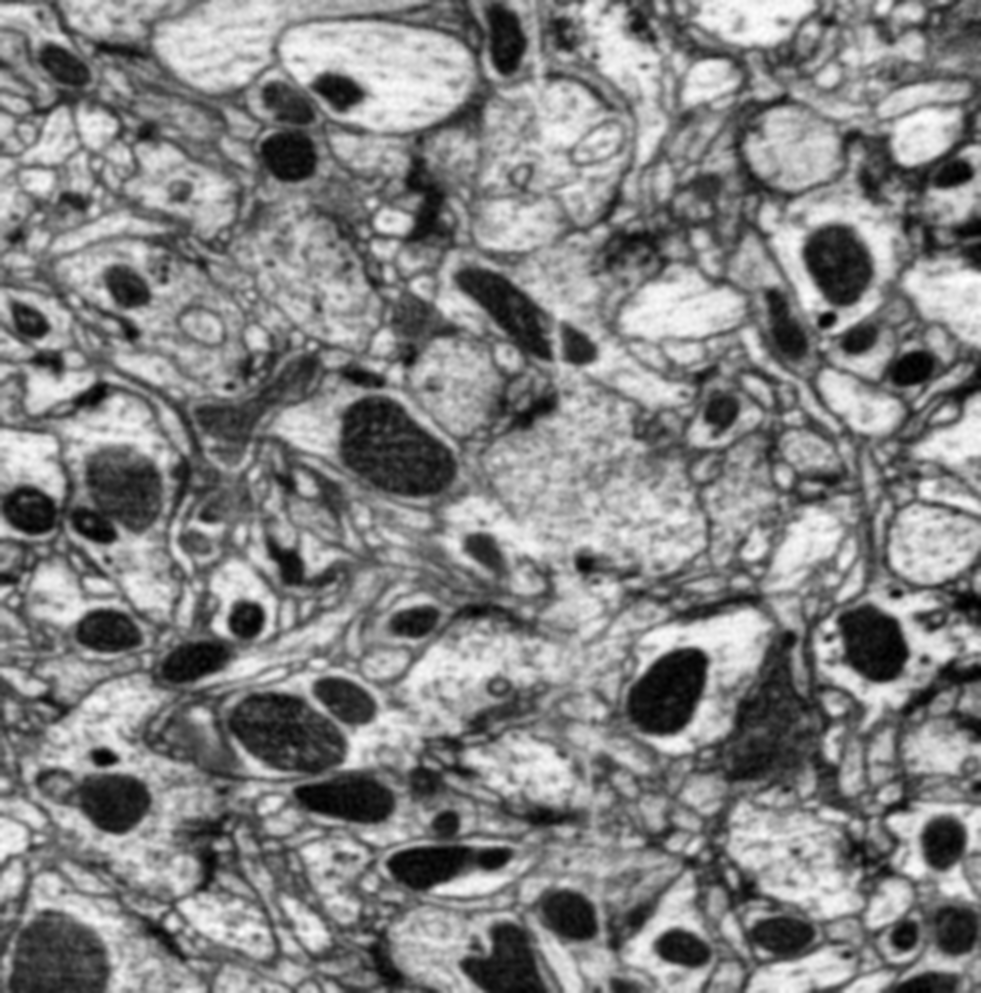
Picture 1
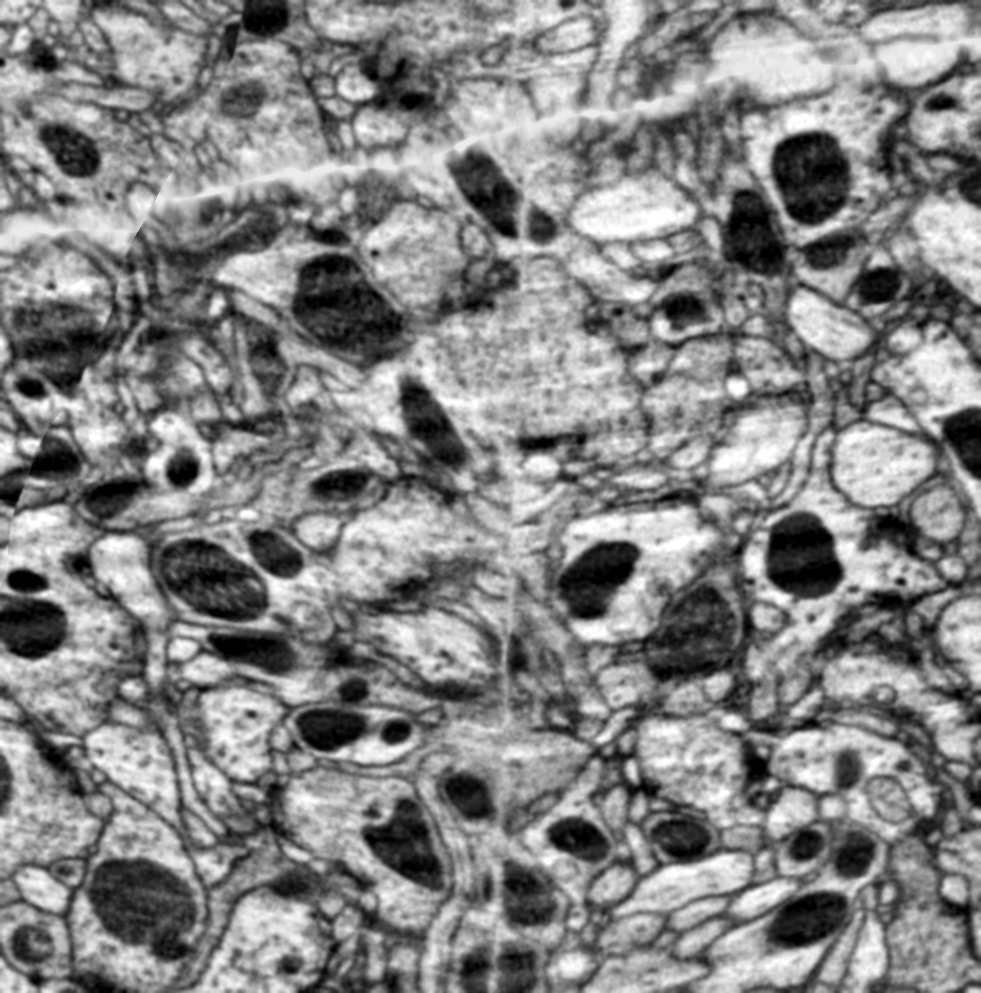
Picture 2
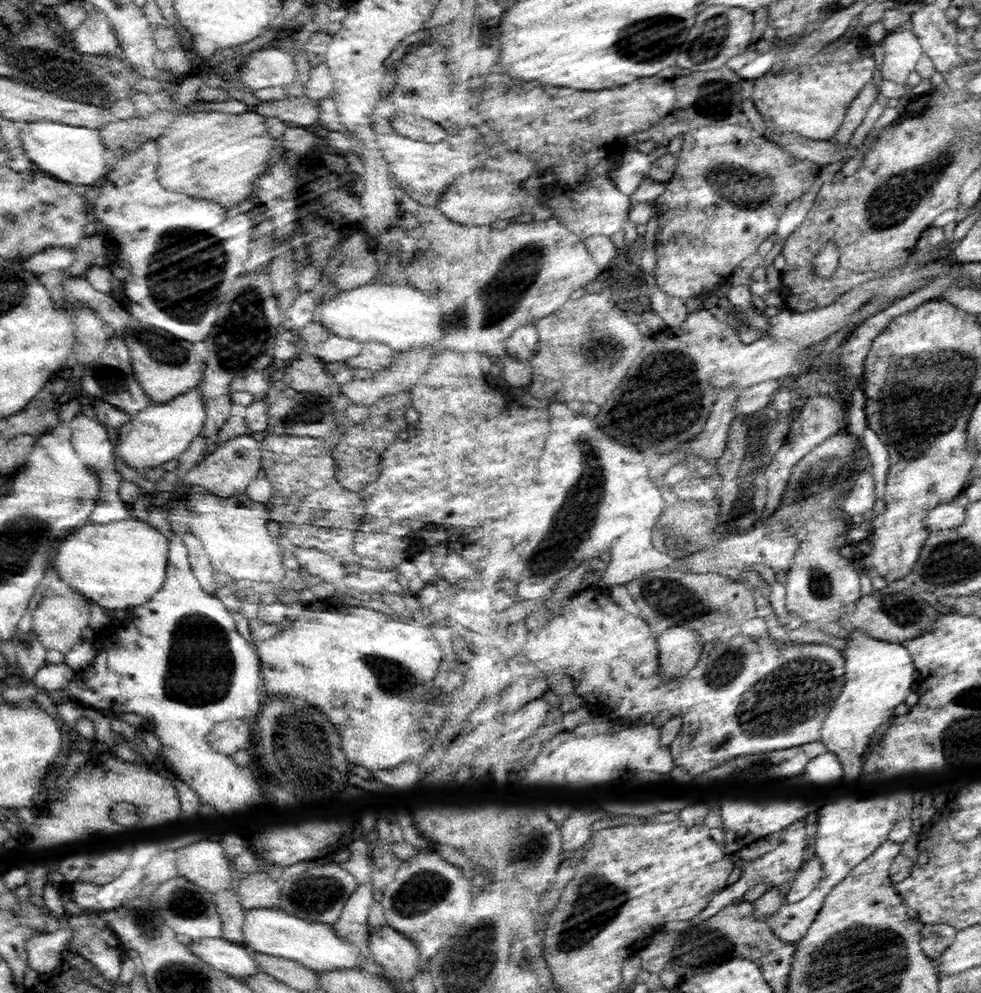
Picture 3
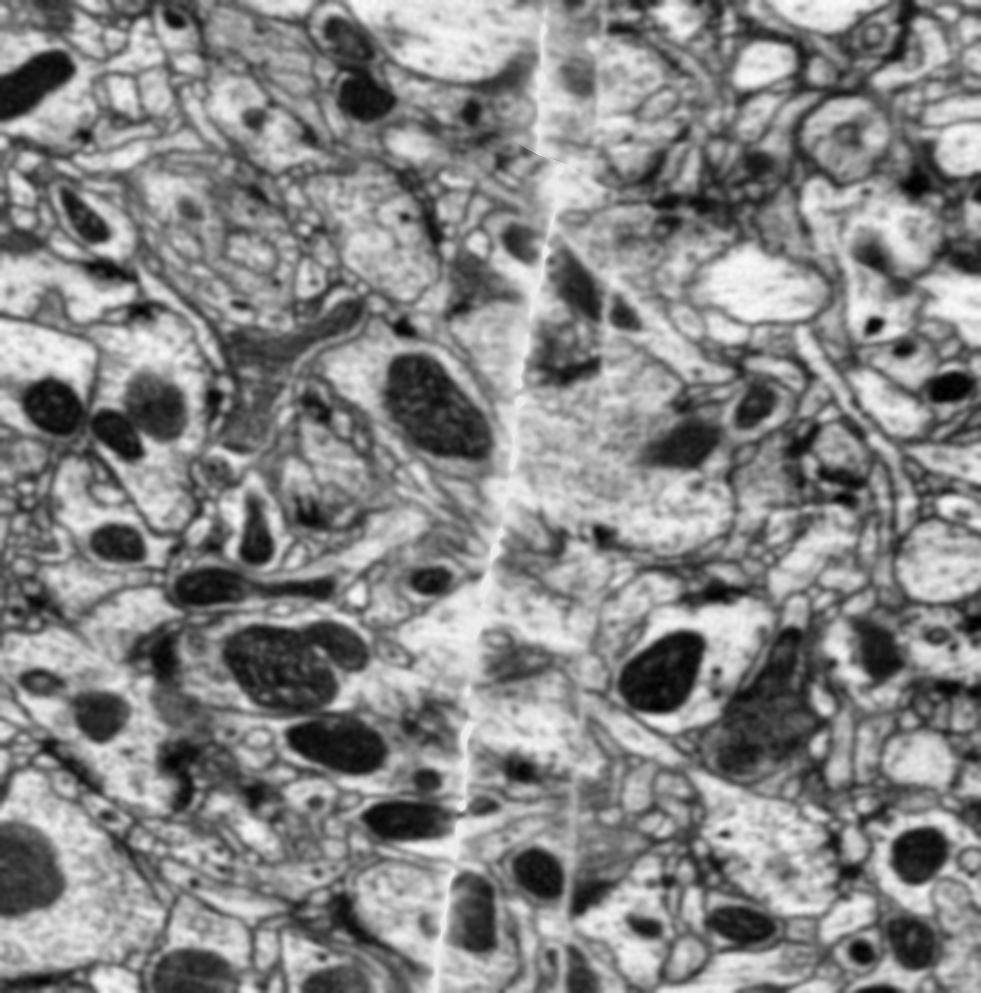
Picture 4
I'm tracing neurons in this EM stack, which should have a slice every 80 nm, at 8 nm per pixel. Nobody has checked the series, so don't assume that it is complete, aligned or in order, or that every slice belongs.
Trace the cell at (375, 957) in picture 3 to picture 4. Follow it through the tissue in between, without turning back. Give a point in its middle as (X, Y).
(691, 955)

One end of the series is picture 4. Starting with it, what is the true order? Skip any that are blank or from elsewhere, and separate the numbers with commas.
4, 1, 2, 3

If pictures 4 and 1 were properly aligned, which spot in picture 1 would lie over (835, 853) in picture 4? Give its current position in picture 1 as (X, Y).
(862, 850)

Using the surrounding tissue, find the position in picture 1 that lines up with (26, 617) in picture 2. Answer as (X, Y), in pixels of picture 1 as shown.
(109, 792)

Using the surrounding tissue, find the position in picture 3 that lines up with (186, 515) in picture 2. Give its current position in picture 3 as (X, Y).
(815, 625)

